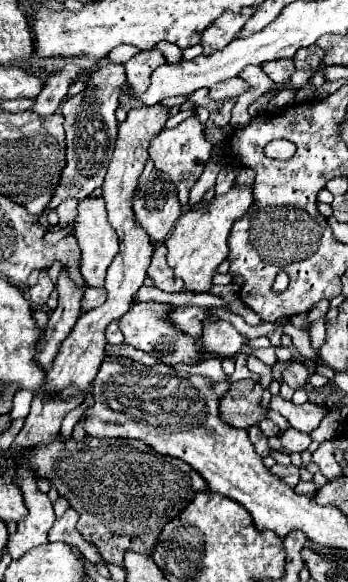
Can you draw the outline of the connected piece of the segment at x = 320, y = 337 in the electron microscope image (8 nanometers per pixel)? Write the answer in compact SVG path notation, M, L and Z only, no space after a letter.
M326 317L320 318L313 322L310 328L310 342L315 350L318 350L324 344L326 336L326 322Z

